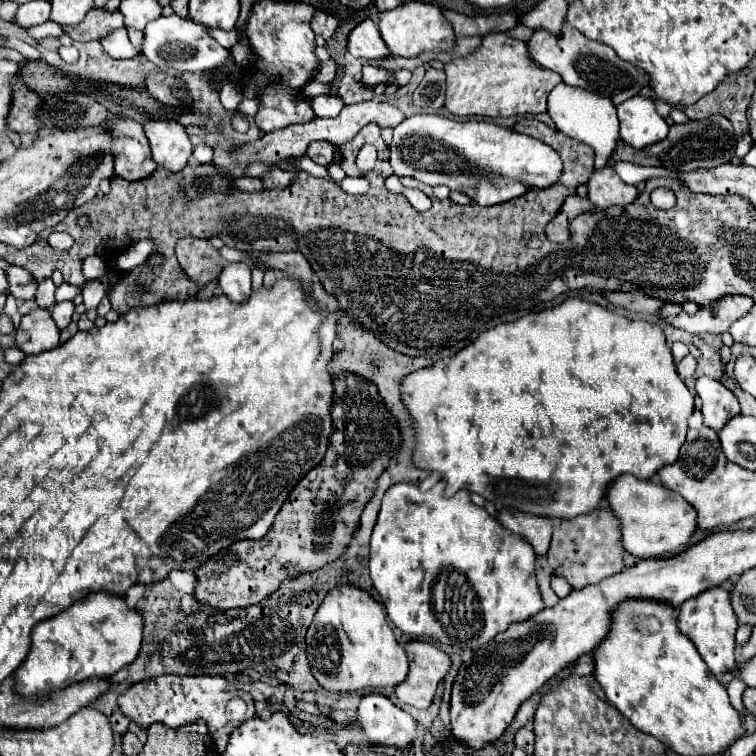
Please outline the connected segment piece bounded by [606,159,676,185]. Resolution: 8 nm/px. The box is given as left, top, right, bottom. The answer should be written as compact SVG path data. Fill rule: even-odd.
M608 159L606 165L612 167L620 175L620 179L630 185L636 185L640 181L648 181L650 177L676 177L674 171L668 171L664 167L640 167L640 165L632 165L628 161L612 163L612 159Z

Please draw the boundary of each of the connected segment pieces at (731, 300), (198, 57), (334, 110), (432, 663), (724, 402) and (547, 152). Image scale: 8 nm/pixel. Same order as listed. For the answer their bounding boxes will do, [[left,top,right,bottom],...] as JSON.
[[664,295,754,335],[142,15,230,71],[309,95,344,117],[396,641,450,709],[696,377,740,431],[390,113,562,207]]

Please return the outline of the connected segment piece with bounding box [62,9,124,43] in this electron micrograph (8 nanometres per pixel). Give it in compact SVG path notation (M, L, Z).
M92 9L82 19L82 23L78 23L74 27L62 27L62 29L74 41L82 41L84 43L84 41L96 41L96 39L108 35L112 29L118 29L122 25L124 25L122 17L116 11L104 13L102 9Z

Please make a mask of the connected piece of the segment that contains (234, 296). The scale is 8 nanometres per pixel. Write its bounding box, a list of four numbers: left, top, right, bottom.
[218,263,252,305]

